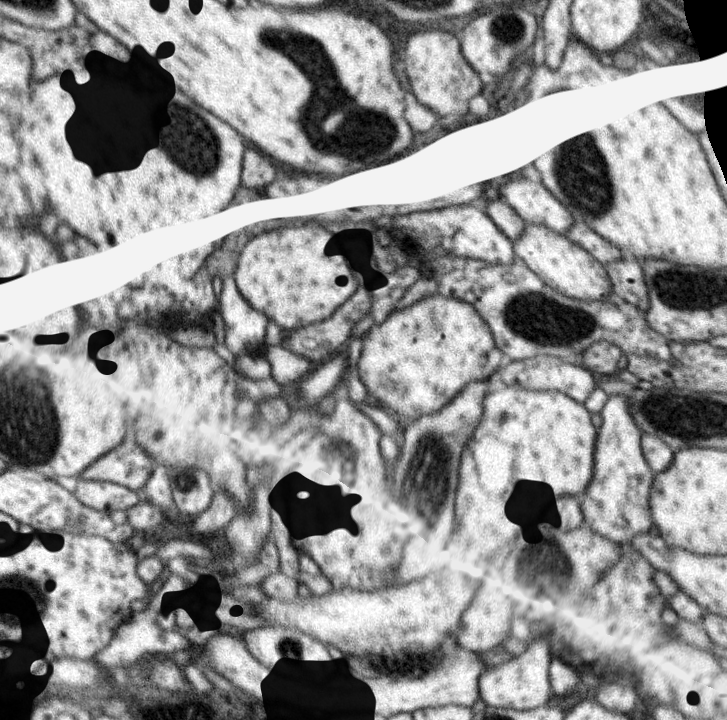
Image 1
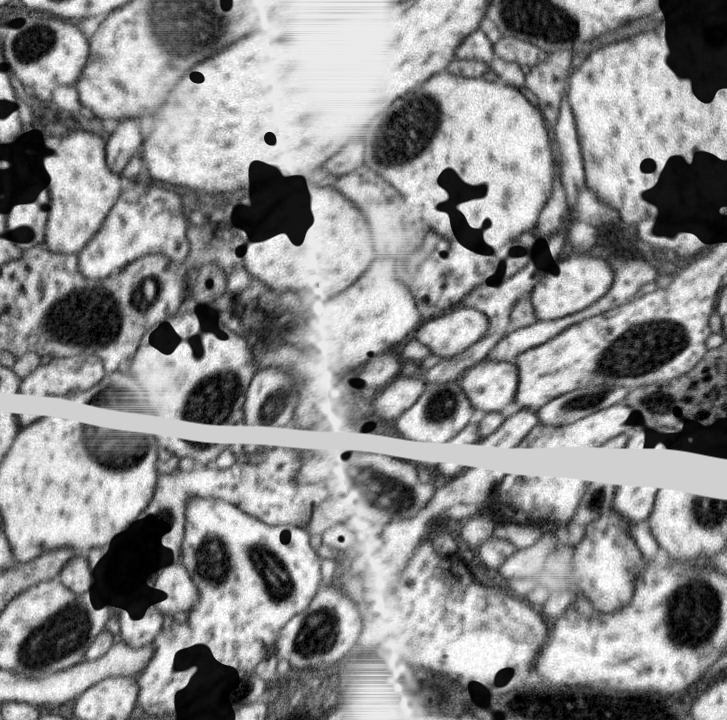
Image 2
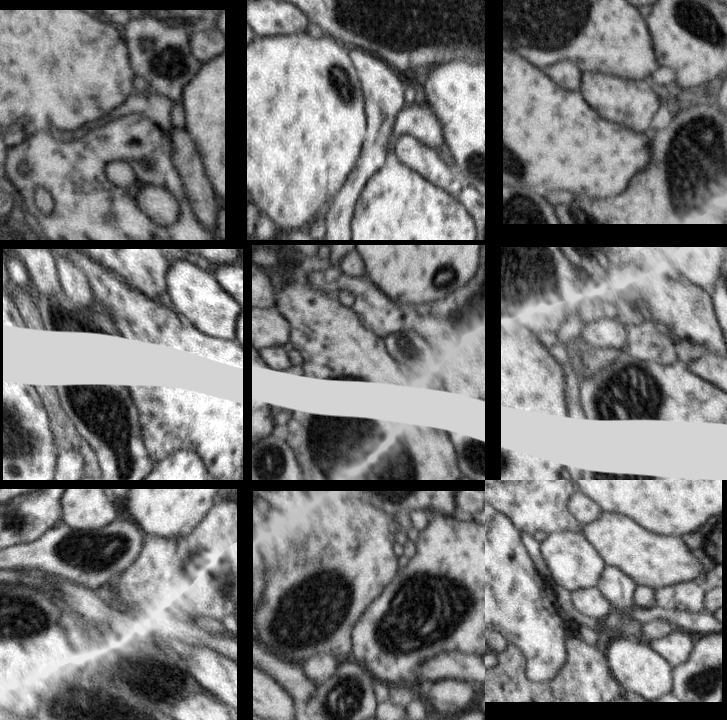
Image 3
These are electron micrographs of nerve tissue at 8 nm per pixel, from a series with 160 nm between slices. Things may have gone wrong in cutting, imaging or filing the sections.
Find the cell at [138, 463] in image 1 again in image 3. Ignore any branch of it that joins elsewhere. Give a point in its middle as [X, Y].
[266, 330]

